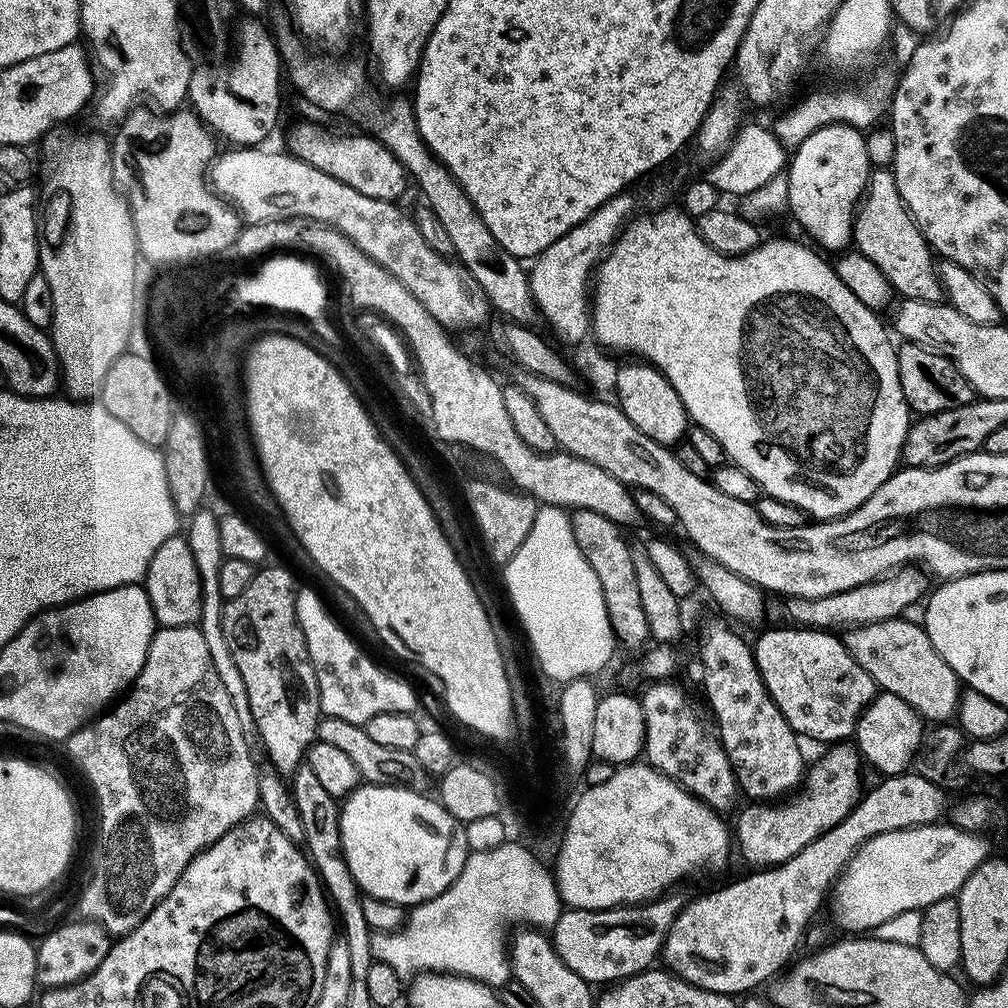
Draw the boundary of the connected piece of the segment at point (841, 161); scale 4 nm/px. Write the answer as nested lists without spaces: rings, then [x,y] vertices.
[[[845,123],[822,126],[810,134],[787,161],[787,211],[792,212],[801,226],[821,244],[821,249],[847,249],[853,243],[852,225],[856,210],[868,191],[868,177],[873,171],[863,131]]]

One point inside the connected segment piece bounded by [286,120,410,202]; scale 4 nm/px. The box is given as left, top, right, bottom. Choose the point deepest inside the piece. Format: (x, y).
(364, 163)

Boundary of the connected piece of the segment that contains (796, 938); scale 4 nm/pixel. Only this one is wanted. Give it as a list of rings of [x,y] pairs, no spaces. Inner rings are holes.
[[[909,770],[900,772],[897,776],[885,776],[879,782],[881,784],[874,785],[869,792],[867,789],[861,795],[852,807],[852,812],[846,818],[842,818],[838,826],[822,833],[817,840],[810,842],[785,864],[749,871],[752,872],[749,876],[744,876],[741,880],[718,889],[717,892],[708,892],[705,896],[690,901],[689,904],[687,901],[674,918],[664,939],[662,949],[662,960],[666,962],[664,964],[686,982],[701,987],[702,990],[716,991],[726,996],[735,997],[736,992],[748,992],[759,984],[767,985],[797,955],[796,947],[799,946],[808,923],[815,918],[816,911],[824,900],[824,894],[827,890],[829,893],[830,887],[852,859],[852,855],[864,843],[890,830],[935,824],[945,819],[945,789],[922,778],[922,774]]]

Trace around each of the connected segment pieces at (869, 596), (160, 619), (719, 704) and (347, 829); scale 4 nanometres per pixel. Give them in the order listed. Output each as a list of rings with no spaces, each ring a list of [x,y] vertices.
[[[901,566],[891,574],[859,584],[850,590],[842,590],[838,594],[830,594],[813,600],[785,599],[784,612],[792,619],[789,621],[793,625],[817,630],[847,630],[859,628],[861,624],[895,620],[903,617],[906,606],[921,603],[925,599],[930,588],[927,579],[929,580],[929,577],[925,569],[919,566]]]
[[[183,535],[166,538],[150,566],[146,570],[142,586],[150,598],[150,606],[156,615],[157,625],[161,628],[191,628],[199,625],[202,614],[203,582],[199,576],[198,565],[191,554],[191,548]]]
[[[716,616],[710,617],[700,628],[700,664],[704,667],[704,696],[712,707],[711,719],[714,721],[715,731],[730,758],[732,769],[736,772],[736,780],[739,781],[741,793],[745,797],[752,796],[748,798],[756,802],[772,802],[777,798],[787,797],[791,788],[801,787],[806,775],[806,763],[804,764],[804,756],[800,753],[801,741],[790,722],[786,722],[782,710],[778,710],[774,698],[770,698],[756,665],[753,645],[749,641],[747,644],[732,629],[735,627],[727,619]]]
[[[361,783],[347,796],[343,801],[340,809],[340,845],[344,851],[346,858],[346,866],[350,870],[352,877],[356,879],[357,889],[364,896],[372,896],[373,898],[382,898],[389,900],[401,906],[415,906],[417,904],[425,904],[427,900],[433,900],[434,897],[440,896],[451,884],[458,878],[458,874],[464,868],[464,863],[468,861],[469,846],[466,842],[466,834],[464,833],[465,825],[461,821],[455,820],[445,808],[440,805],[439,799],[423,796],[423,791],[414,788],[396,788],[392,784],[370,784]]]

